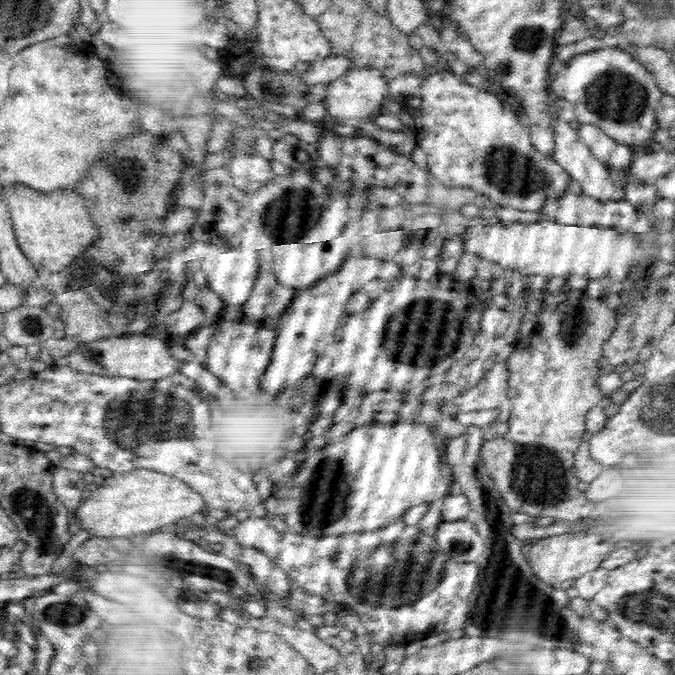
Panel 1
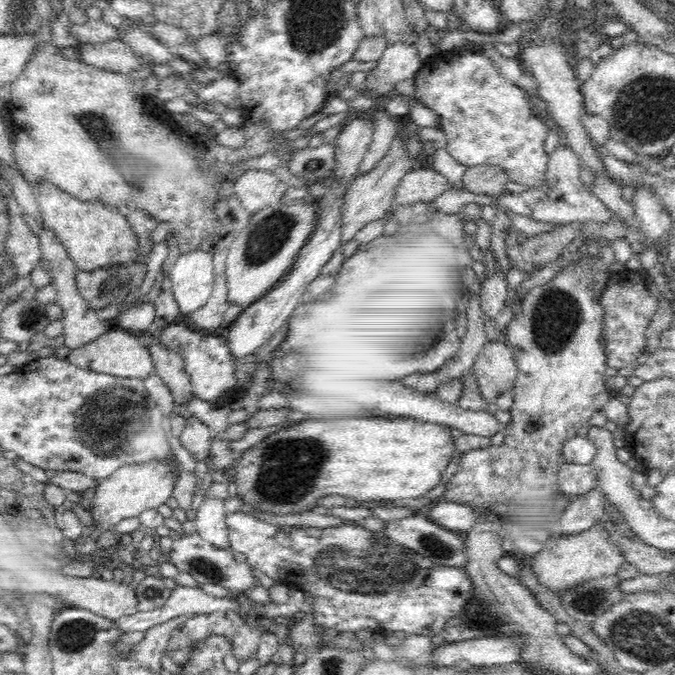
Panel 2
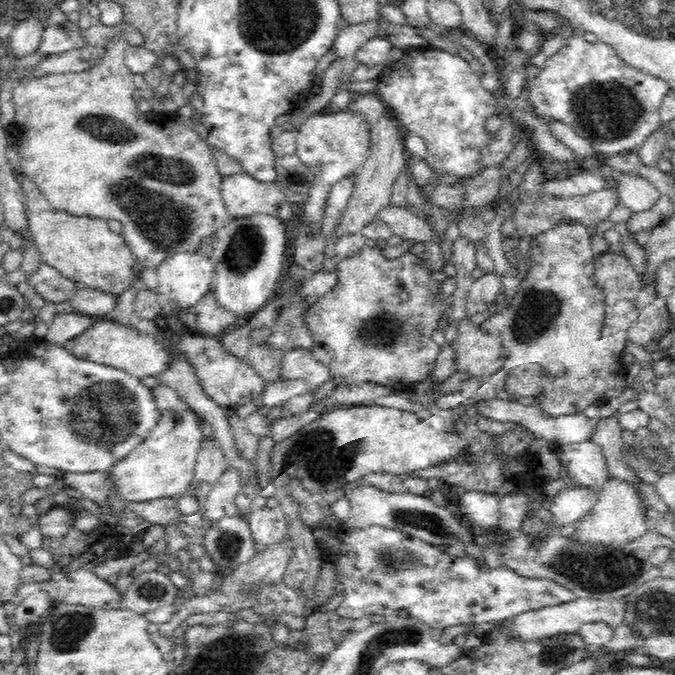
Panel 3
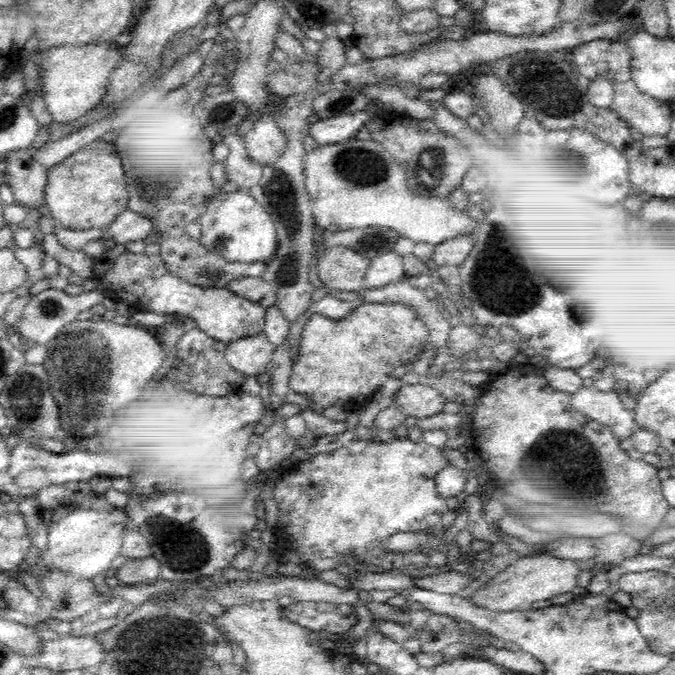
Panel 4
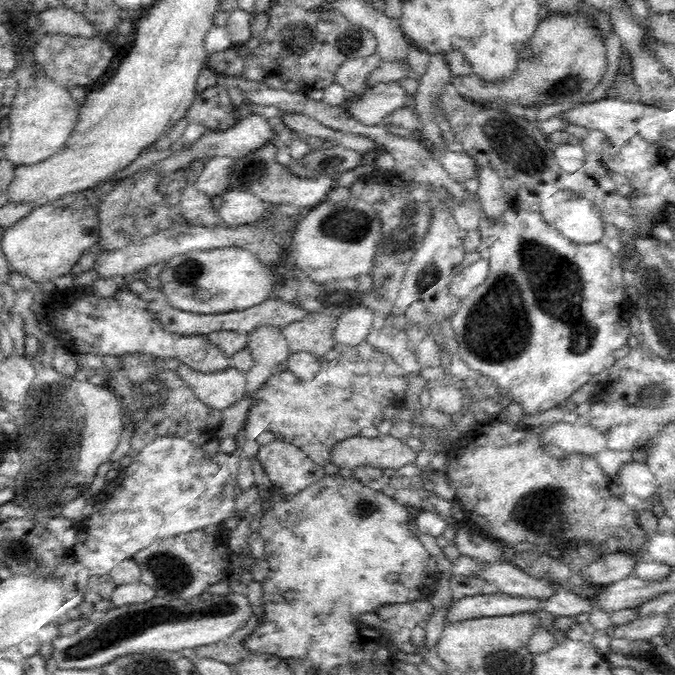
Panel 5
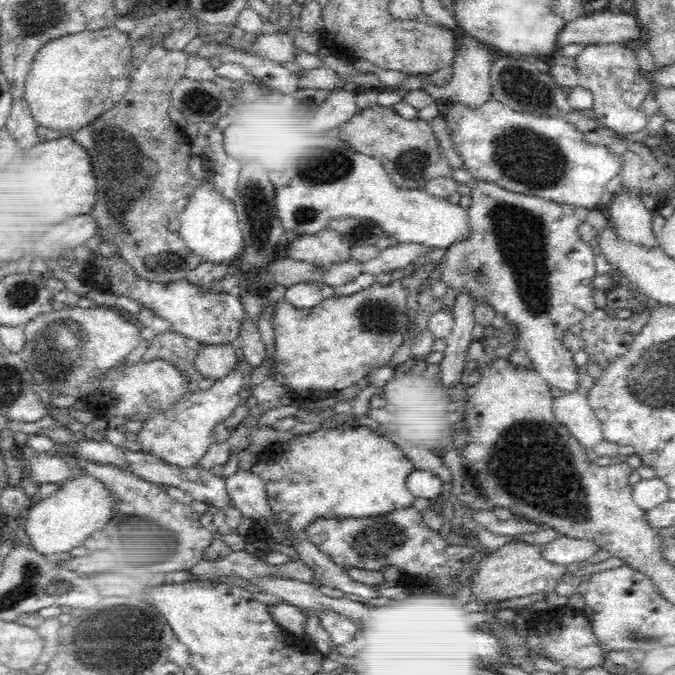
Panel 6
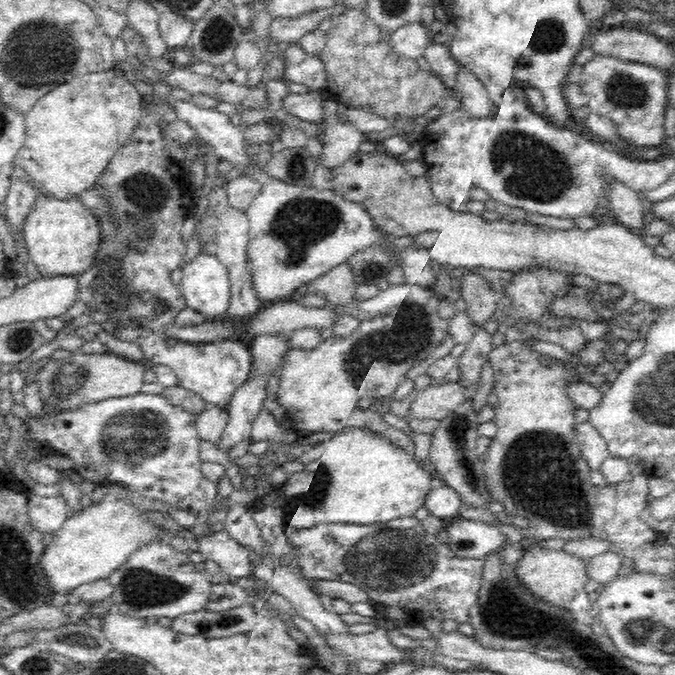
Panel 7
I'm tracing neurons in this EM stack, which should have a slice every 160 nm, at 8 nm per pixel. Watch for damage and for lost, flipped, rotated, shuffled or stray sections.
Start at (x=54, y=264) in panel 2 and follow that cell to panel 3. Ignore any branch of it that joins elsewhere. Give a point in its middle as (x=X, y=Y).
(x=65, y=328)

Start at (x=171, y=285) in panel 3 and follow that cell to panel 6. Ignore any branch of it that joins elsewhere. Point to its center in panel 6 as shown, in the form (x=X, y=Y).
(x=210, y=227)

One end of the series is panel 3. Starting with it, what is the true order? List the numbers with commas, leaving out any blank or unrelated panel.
3, 2, 1, 7, 6, 4, 5

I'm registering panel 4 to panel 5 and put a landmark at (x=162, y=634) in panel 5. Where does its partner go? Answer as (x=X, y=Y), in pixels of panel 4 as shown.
(x=184, y=610)

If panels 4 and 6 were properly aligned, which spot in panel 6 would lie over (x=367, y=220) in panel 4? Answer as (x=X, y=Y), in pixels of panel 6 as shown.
(x=341, y=222)

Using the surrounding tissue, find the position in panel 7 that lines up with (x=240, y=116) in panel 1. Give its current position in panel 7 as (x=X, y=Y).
(x=242, y=136)

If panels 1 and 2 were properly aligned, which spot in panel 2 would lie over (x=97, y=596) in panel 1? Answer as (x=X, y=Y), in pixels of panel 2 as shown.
(x=98, y=616)

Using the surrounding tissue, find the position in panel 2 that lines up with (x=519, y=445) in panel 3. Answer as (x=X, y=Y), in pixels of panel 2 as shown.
(x=514, y=461)

